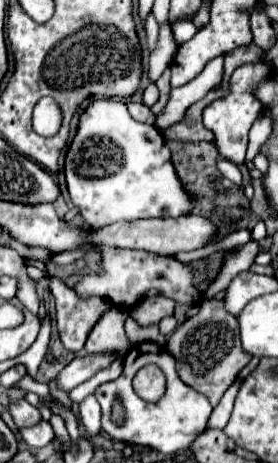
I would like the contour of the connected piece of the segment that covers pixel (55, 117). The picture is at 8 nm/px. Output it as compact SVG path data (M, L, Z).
M41 99L33 111L33 129L39 135L51 137L61 127L61 111L53 99Z

